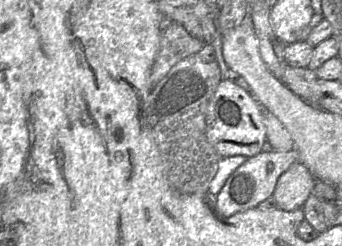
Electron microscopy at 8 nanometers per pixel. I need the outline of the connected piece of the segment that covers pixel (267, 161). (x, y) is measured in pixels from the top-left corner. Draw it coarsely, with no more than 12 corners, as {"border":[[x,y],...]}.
{"border":[[296,149],[263,150],[226,180],[214,211],[227,218],[273,195]]}

